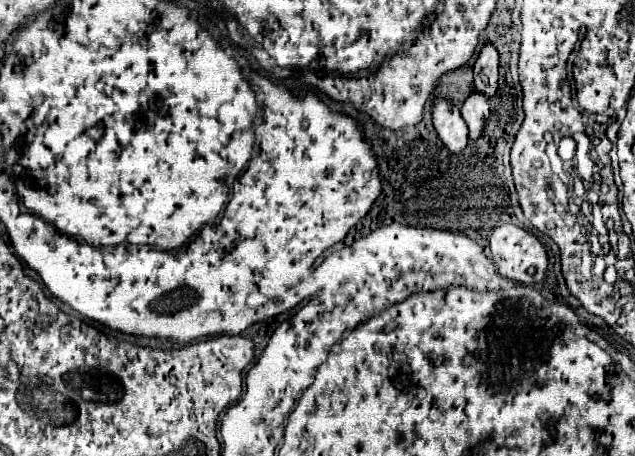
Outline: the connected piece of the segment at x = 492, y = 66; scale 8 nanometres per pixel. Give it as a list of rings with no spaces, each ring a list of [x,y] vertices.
[[[486,43],[474,63],[474,87],[492,97],[498,89],[498,51]]]

